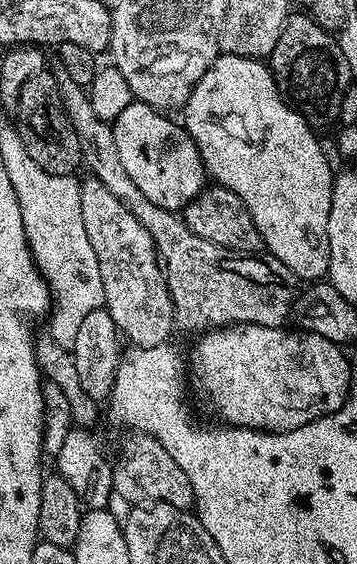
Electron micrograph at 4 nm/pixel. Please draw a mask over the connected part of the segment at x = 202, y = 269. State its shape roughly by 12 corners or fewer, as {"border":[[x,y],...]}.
{"border":[[55,72],[83,164],[153,238],[176,325],[286,325],[297,277],[153,206],[88,89]]}

